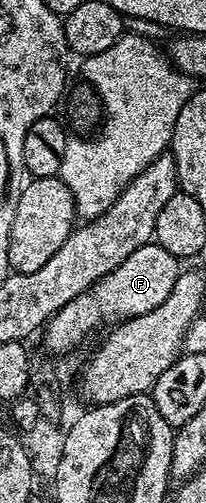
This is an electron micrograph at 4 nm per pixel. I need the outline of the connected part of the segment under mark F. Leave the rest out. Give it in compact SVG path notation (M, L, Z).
M156 241L148 242L143 248L135 248L119 268L103 276L95 285L75 296L59 312L50 318L43 327L45 334L44 349L73 350L92 330L100 328L104 322L120 323L126 318L134 318L143 312L151 312L151 308L159 308L167 296L171 296L171 288L181 275L182 263L167 248L158 246Z

